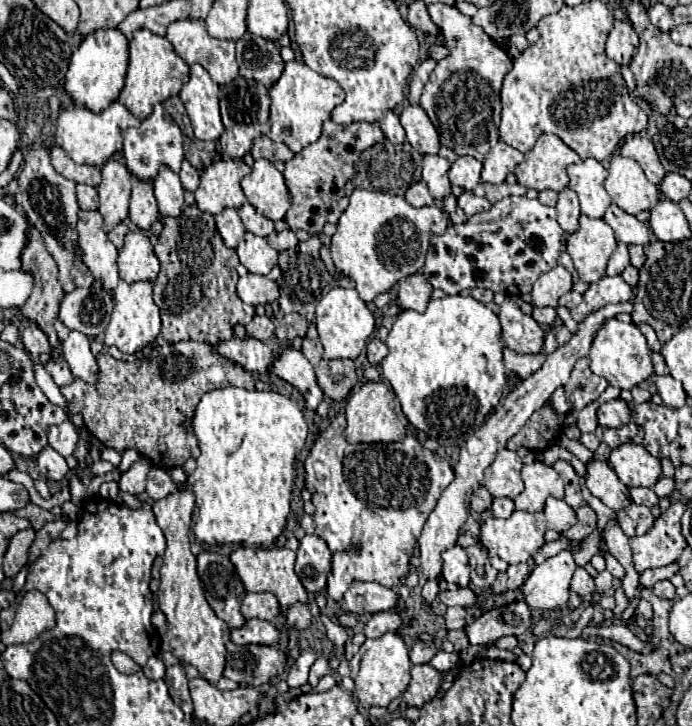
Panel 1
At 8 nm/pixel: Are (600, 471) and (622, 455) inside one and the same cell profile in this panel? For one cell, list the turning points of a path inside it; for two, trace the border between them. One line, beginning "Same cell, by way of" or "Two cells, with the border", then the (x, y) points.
Two cells, with the border (608, 461), (615, 474), (617, 474), (617, 478), (628, 487)

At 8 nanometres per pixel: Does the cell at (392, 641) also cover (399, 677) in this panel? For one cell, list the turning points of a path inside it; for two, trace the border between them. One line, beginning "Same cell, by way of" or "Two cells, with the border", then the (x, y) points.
Same cell, by way of (394, 668)

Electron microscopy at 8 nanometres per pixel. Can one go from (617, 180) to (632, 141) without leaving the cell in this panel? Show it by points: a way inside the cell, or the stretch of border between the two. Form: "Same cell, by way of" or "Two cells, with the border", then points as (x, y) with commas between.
Two cells, with the border (617, 152), (621, 156), (636, 160), (643, 169), (645, 176), (649, 179), (649, 182), (658, 185)

